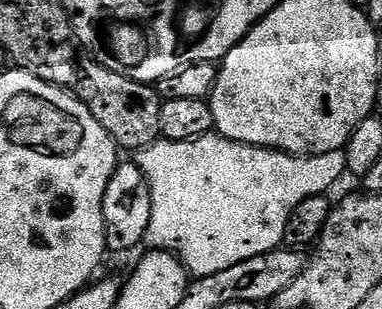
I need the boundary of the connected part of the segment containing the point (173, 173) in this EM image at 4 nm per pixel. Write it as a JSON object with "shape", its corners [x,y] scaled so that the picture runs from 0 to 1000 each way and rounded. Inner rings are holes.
{"shape":[[[568,430],[529,437],[479,463],[416,456],[359,492],[361,544],[393,602],[398,702],[382,744],[380,783],[401,809],[442,812],[487,864],[500,893],[545,896],[607,861],[681,832],[741,796],[754,702],[806,638],[853,631],[861,605],[908,563],[903,485],[846,502],[754,502],[704,476],[662,476],[610,463]]]}

